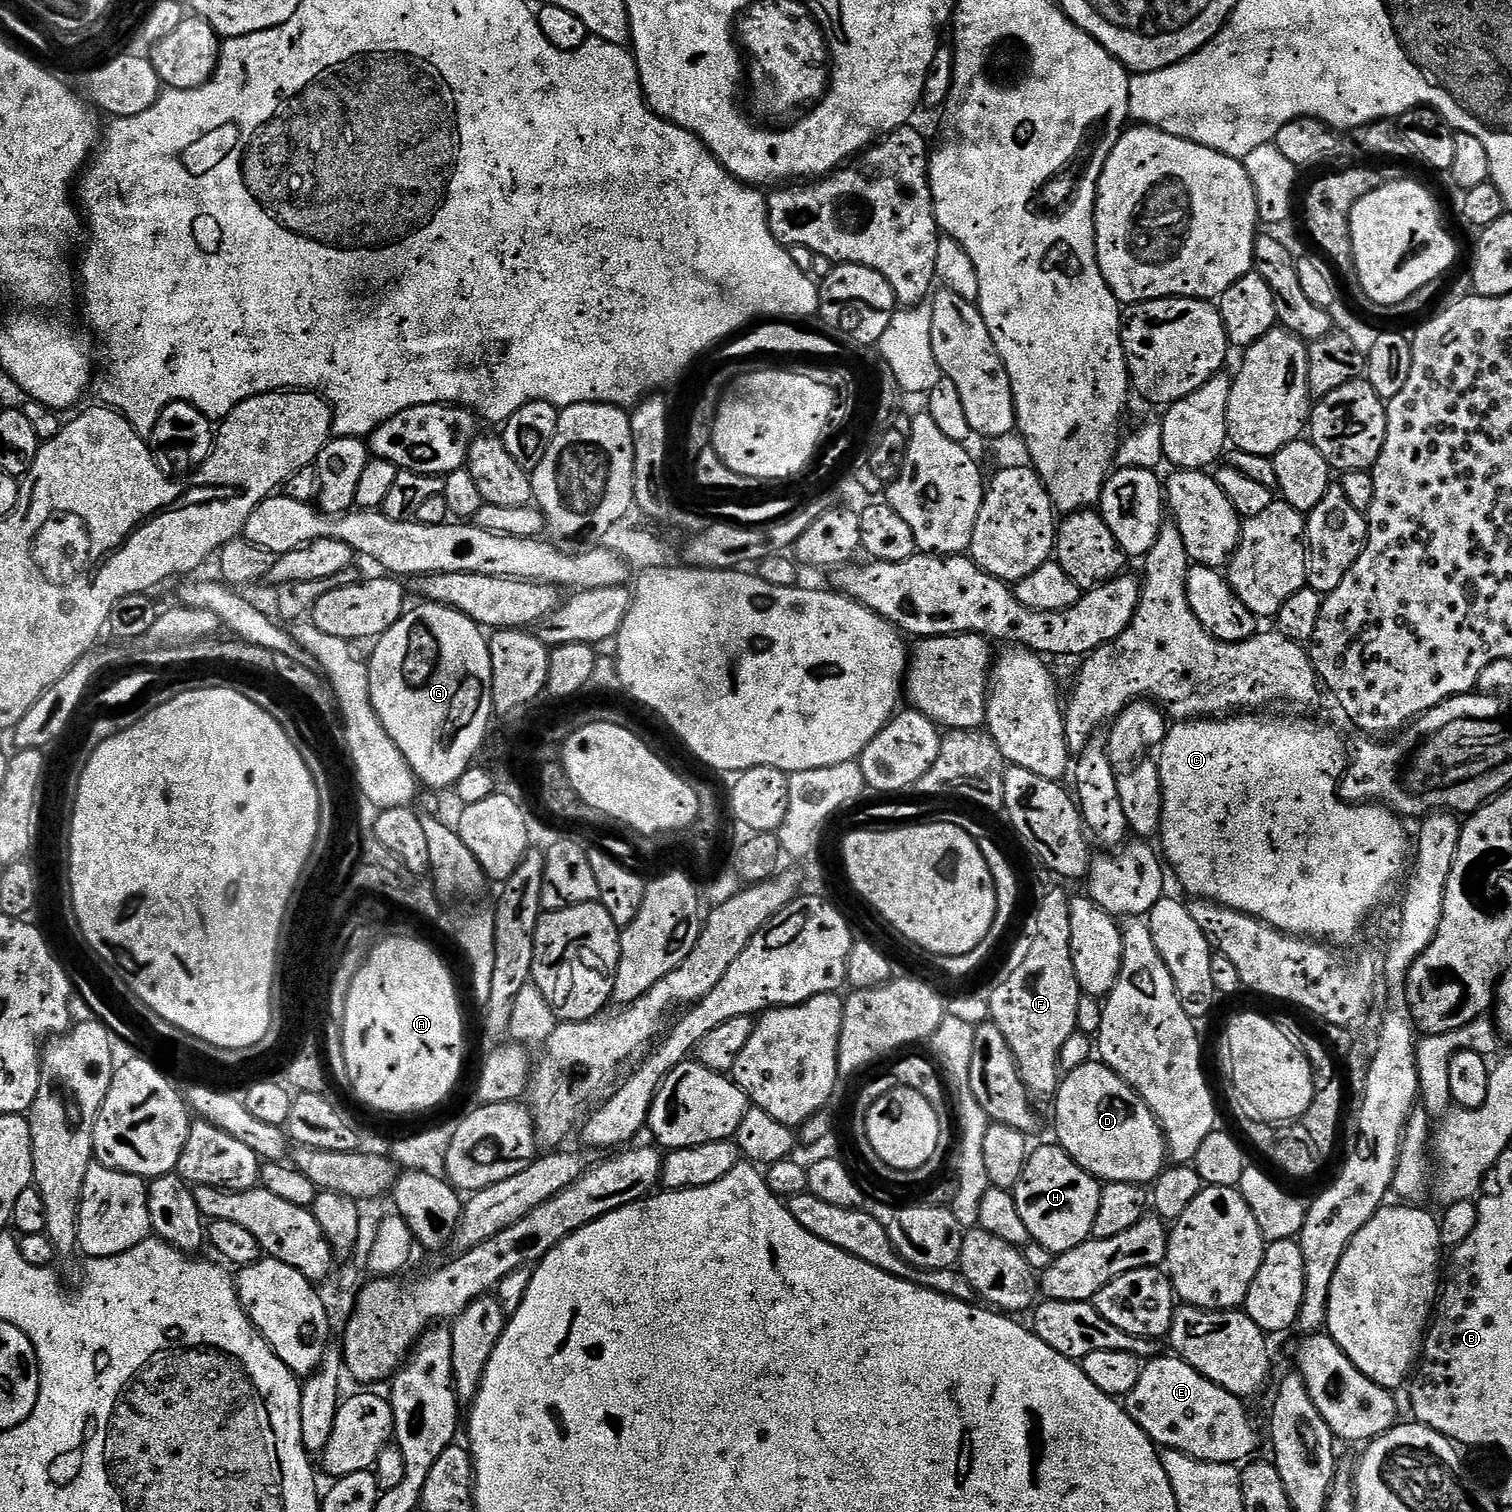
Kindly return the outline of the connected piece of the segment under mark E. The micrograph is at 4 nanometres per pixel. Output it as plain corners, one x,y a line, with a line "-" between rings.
1157,1355
1141,1367
1138,1386
1134,1386
1126,1397
1129,1418
1152,1439
1153,1444
1164,1450
1176,1448
1196,1460
1239,1465
1255,1457
1260,1440
1244,1409
1245,1401
1210,1382
1179,1356
1167,1355

